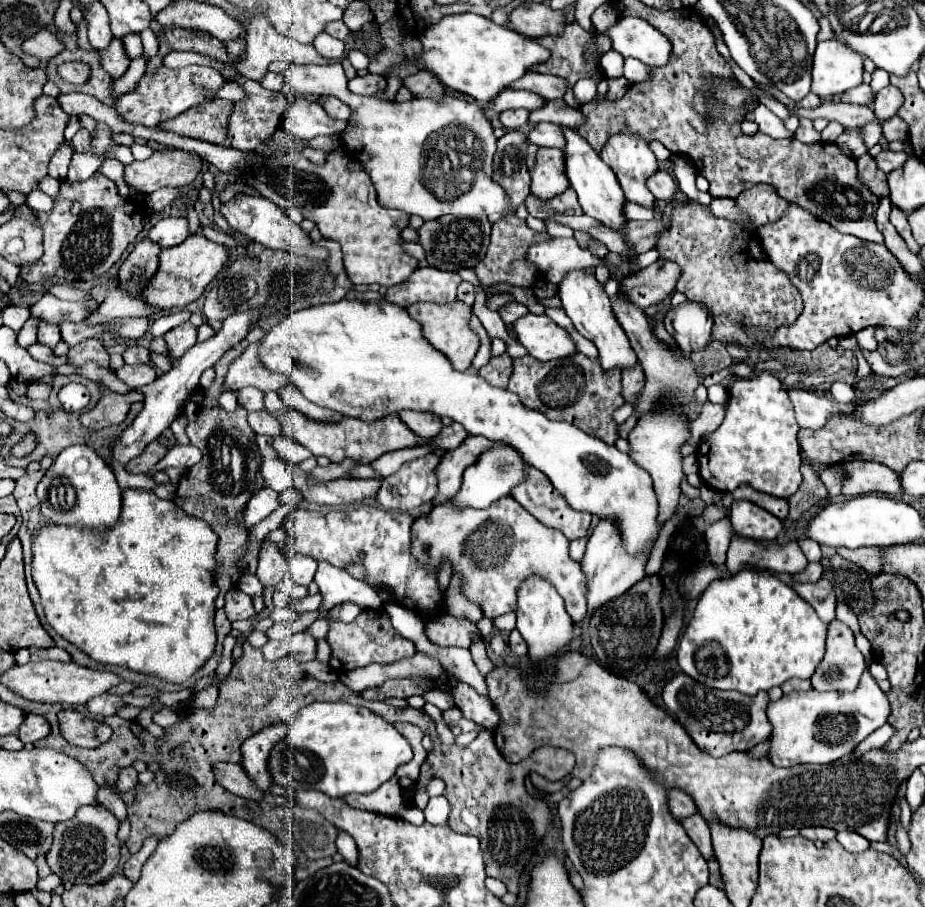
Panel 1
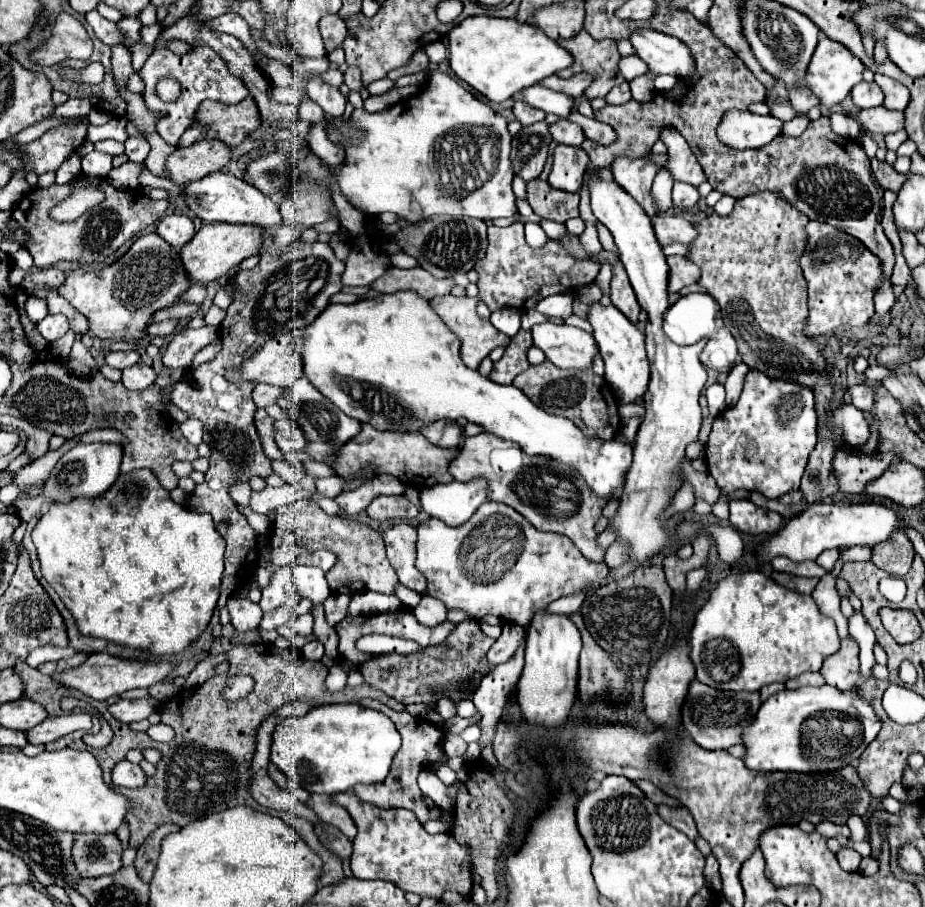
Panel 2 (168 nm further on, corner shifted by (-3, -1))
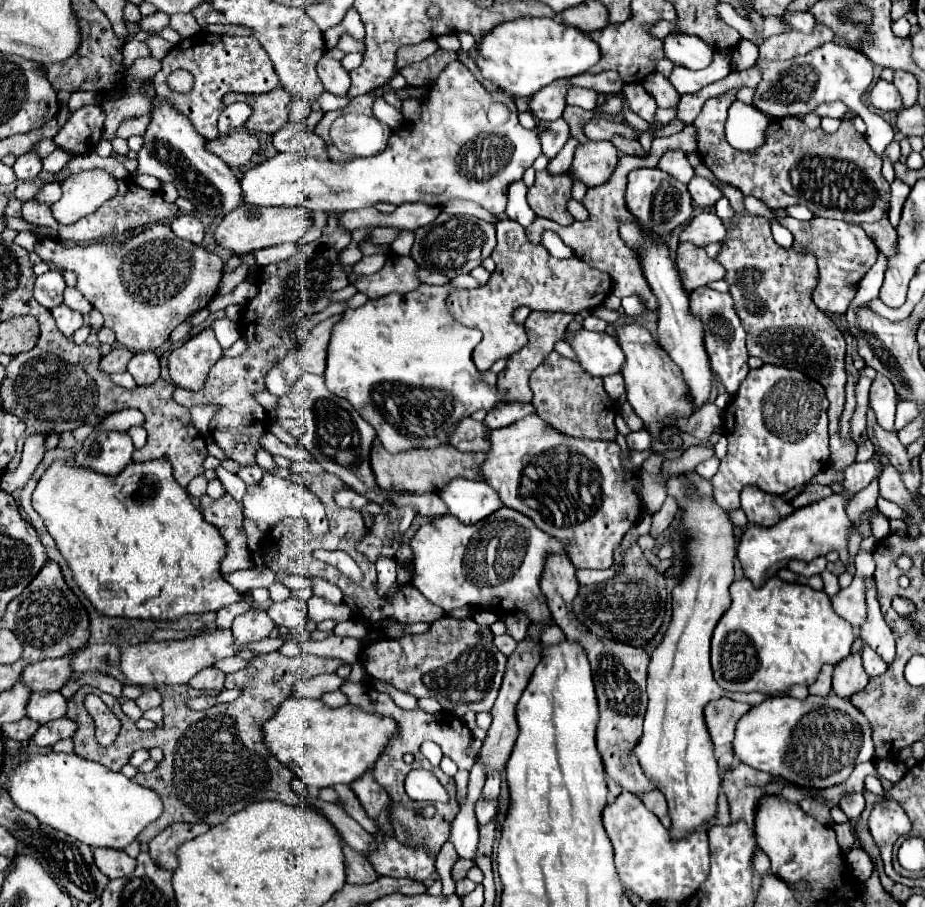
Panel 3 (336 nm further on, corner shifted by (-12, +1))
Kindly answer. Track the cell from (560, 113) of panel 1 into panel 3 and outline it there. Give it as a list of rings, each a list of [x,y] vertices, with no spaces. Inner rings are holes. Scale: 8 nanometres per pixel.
[[[617,137],[617,139],[613,139],[613,145],[625,155],[633,155],[633,157],[647,157],[649,155],[649,151],[645,151],[639,141],[627,141],[623,137]]]

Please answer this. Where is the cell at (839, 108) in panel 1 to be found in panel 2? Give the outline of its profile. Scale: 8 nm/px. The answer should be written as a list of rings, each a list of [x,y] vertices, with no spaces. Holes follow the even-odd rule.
[[[874,107],[874,109],[862,109],[856,115],[850,115],[862,131],[872,135],[886,135],[904,129],[904,113],[902,111],[890,111],[886,107]]]

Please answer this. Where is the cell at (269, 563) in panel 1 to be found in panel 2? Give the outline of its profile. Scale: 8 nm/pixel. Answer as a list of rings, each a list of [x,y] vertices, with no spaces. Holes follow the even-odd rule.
[[[286,565],[286,567],[278,567],[278,569],[272,573],[270,585],[262,589],[262,599],[260,599],[262,611],[270,611],[270,609],[276,609],[276,607],[284,605],[286,599],[296,593],[292,569],[294,569],[294,567]]]

